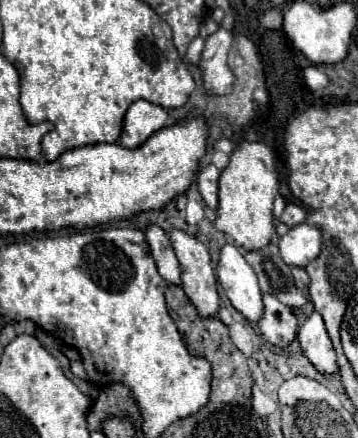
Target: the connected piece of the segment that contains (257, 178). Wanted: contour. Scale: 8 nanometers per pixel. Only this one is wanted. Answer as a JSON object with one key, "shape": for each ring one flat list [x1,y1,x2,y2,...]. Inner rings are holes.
{"shape":[[239,143,233,151,227,169,219,179,219,207,215,227,229,235,237,247,245,251,257,251,271,243,275,233,273,199,279,193,275,155,265,143]]}

